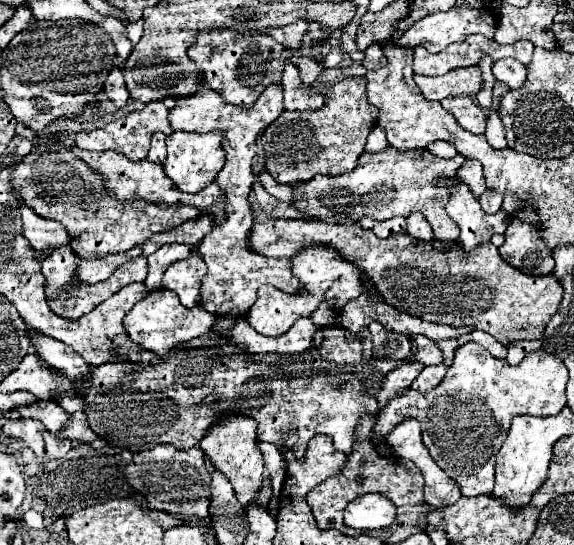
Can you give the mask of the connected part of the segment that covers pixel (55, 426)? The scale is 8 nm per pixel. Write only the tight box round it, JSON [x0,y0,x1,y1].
[17,400,71,434]

